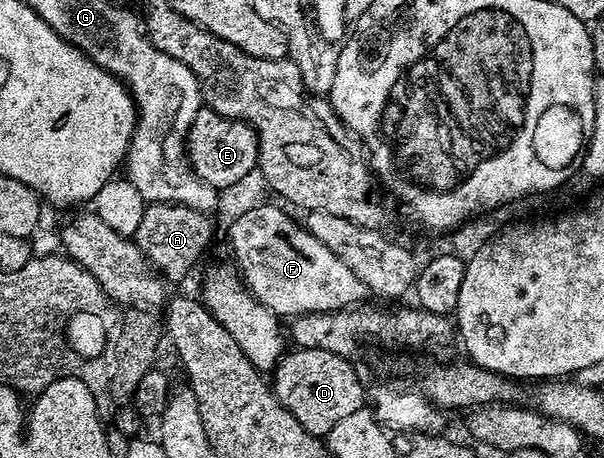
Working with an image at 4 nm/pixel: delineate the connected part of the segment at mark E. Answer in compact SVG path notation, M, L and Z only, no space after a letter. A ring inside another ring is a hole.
M203 106L196 114L189 132L186 134L185 157L190 161L190 166L195 175L202 179L208 186L215 190L221 188L234 188L246 175L252 173L258 167L258 135L251 124L245 124L242 120L233 120L216 110Z

